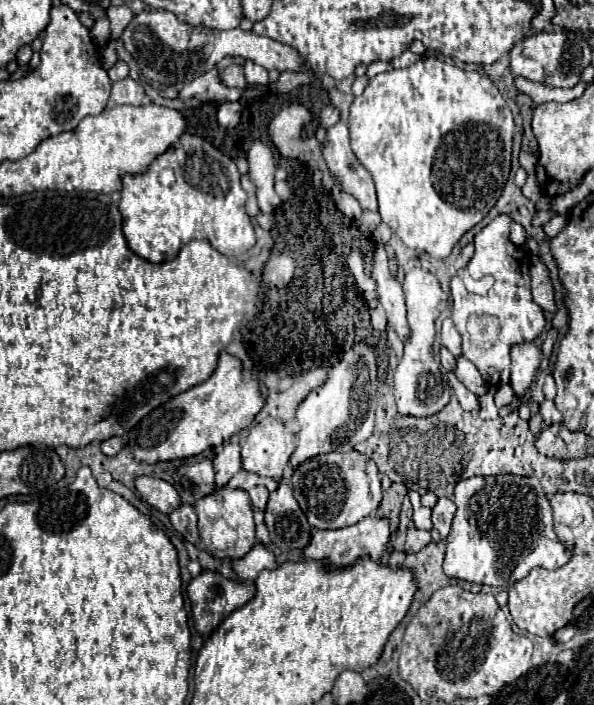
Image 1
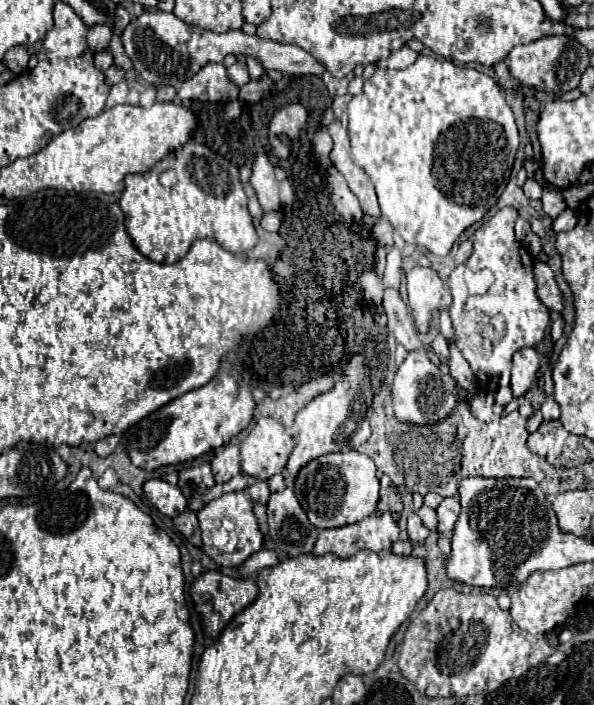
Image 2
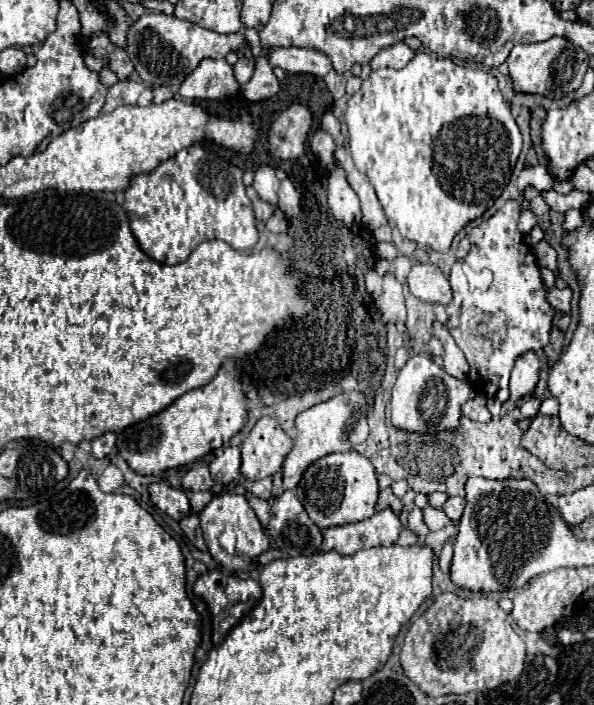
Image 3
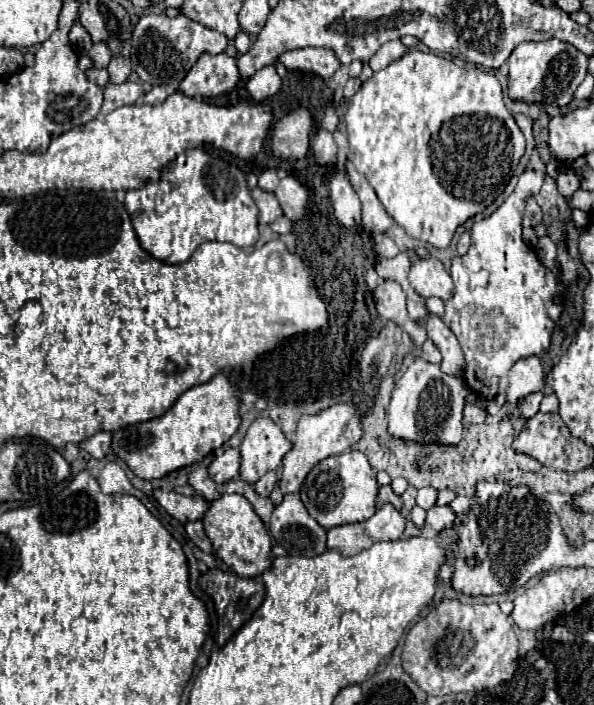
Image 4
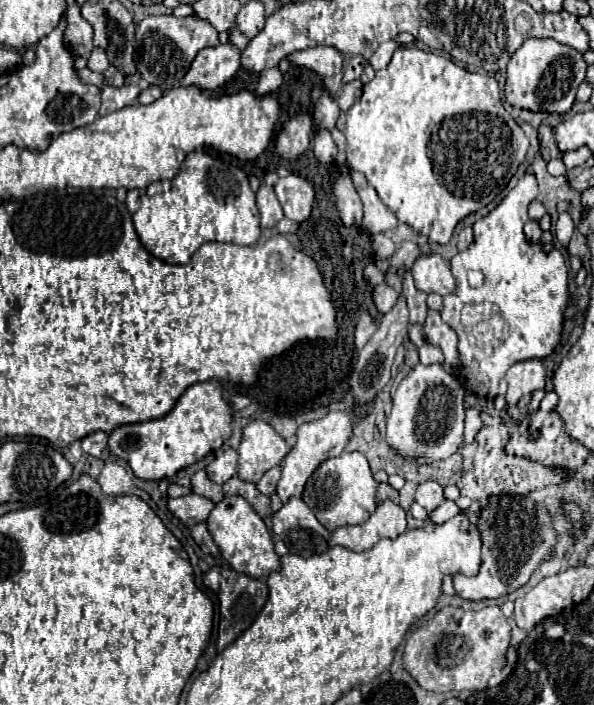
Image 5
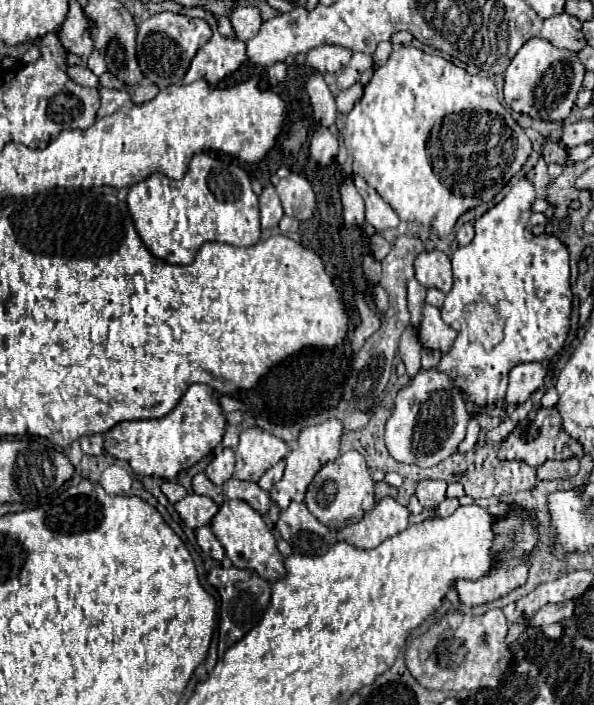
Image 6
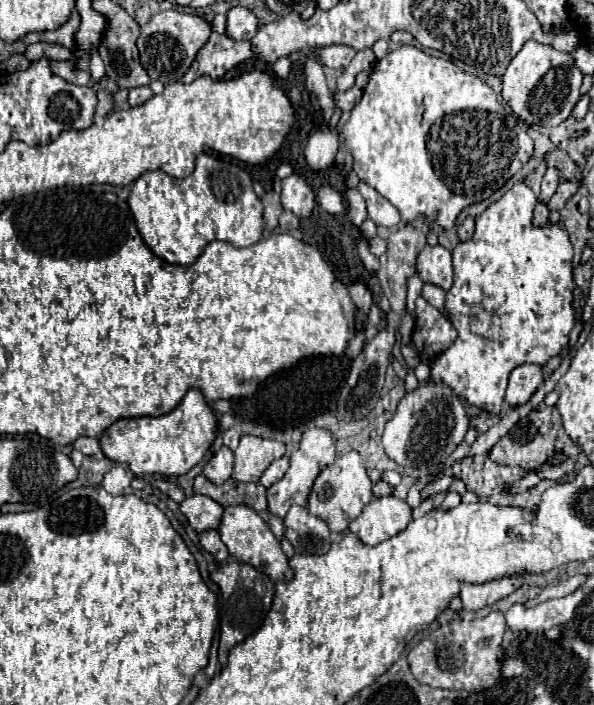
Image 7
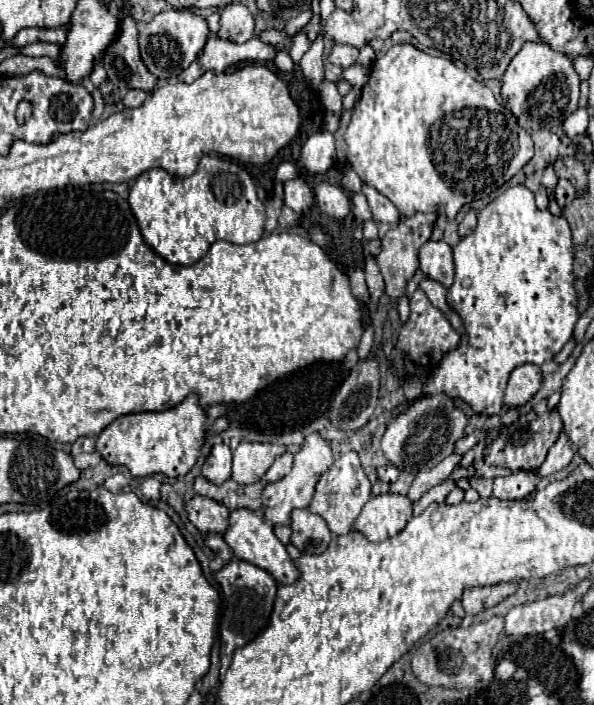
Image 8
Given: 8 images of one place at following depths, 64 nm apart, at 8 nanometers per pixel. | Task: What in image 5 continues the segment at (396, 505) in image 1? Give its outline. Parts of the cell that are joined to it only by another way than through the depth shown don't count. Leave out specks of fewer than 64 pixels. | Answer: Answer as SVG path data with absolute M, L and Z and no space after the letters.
M380 484L380 486L378 486L378 504L384 502L384 500L392 500L392 502L396 502L396 504L400 502L400 500L398 500L398 492L396 492L390 484Z

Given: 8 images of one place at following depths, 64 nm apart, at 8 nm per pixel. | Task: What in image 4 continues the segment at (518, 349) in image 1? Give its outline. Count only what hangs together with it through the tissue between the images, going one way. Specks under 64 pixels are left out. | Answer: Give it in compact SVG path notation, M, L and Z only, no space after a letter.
M538 356L520 358L512 370L508 372L508 402L518 402L524 396L542 390L544 386L544 374L542 374L542 362Z

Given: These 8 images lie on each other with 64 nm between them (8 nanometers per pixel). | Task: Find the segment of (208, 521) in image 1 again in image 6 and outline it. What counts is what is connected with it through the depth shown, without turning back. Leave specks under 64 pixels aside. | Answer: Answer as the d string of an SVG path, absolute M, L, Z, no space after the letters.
M226 500L224 504L220 504L220 510L214 514L214 518L210 522L210 528L212 528L214 536L220 540L220 544L224 546L224 552L226 552L228 560L236 568L248 568L268 582L272 582L276 578L282 578L286 574L284 558L276 548L276 540L274 540L272 532L268 530L262 516L248 502Z

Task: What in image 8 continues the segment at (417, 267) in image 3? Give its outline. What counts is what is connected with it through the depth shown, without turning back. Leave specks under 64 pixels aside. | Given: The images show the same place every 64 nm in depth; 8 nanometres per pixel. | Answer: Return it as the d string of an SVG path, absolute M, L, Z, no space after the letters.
M426 242L420 248L420 270L426 278L440 282L450 288L454 282L454 262L452 248L446 242Z

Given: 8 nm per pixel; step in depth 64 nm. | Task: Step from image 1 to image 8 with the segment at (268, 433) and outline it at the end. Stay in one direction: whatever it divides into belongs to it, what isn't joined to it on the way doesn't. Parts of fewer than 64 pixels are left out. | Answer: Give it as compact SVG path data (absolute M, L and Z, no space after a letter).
M240 442L240 446L234 450L232 480L236 480L238 484L258 482L270 468L270 464L284 452L286 448L280 444Z

